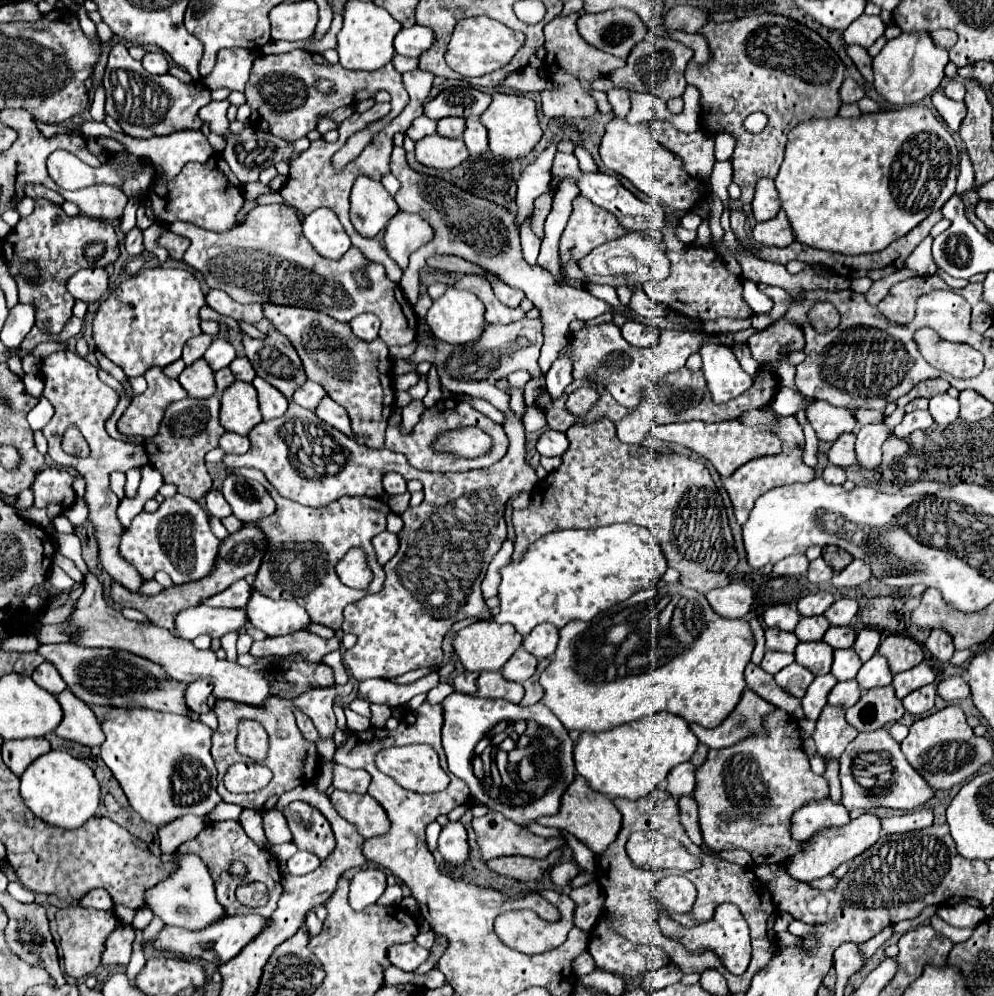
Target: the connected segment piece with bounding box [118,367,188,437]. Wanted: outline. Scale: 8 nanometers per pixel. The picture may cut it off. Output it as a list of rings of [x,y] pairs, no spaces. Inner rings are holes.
[[[152,367],[144,377],[148,381],[146,393],[134,397],[130,407],[118,419],[118,431],[122,435],[154,437],[158,433],[166,407],[172,401],[188,397],[182,385],[176,379],[168,379],[160,367]]]

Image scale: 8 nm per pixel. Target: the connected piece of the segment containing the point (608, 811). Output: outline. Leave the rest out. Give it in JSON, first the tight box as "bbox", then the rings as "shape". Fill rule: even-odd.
{"bbox":[538,775,622,855],"shape":[[[576,775],[576,779],[572,781],[572,785],[568,787],[568,791],[562,797],[560,811],[556,815],[552,815],[552,817],[540,817],[538,823],[546,825],[546,827],[556,827],[556,829],[568,831],[570,835],[574,835],[578,841],[582,841],[594,853],[600,855],[600,853],[604,853],[608,849],[610,843],[616,841],[618,831],[622,827],[622,815],[616,811],[614,803],[606,795],[594,793],[586,785],[586,779],[582,779],[580,775]]]}

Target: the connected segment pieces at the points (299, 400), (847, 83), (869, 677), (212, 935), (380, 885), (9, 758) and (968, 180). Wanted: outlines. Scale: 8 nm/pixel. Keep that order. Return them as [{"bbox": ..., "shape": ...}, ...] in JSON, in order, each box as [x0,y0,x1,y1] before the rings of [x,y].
[{"bbox":[292,381,326,411],"shape":[[[306,381],[302,387],[298,387],[298,391],[294,391],[292,395],[292,403],[300,405],[300,407],[306,407],[310,411],[316,409],[316,405],[320,403],[320,399],[326,395],[324,387],[318,385],[318,383],[312,383],[312,381]]]},{"bbox":[840,79,864,103],"shape":[[[844,79],[840,87],[840,97],[842,97],[842,103],[858,103],[864,97],[864,93],[854,79]]]},{"bbox":[856,655,892,689],"shape":[[[874,655],[870,661],[862,665],[862,669],[856,675],[856,681],[860,683],[862,689],[874,689],[874,687],[884,687],[892,683],[892,673],[888,669],[888,663],[882,655]]]},{"bbox":[152,915,266,963],"shape":[[[236,915],[236,917],[222,917],[218,919],[218,923],[212,923],[210,927],[202,929],[202,931],[186,931],[180,927],[170,927],[164,925],[160,929],[160,933],[156,935],[152,947],[160,953],[172,953],[172,955],[184,955],[184,957],[198,957],[200,961],[208,961],[208,963],[226,963],[230,961],[234,955],[240,953],[240,949],[244,945],[248,945],[266,925],[266,919],[260,915]]]},{"bbox":[348,869,386,911],"shape":[[[362,869],[350,881],[348,903],[354,911],[362,911],[368,905],[374,905],[386,889],[386,875],[380,869]]]},{"bbox":[2,737,50,777],"shape":[[[44,737],[10,739],[10,741],[4,741],[2,757],[4,757],[4,763],[12,769],[12,773],[20,777],[32,761],[36,761],[40,755],[48,751],[50,751],[50,743]]]},{"bbox":[956,147,974,195],"shape":[[[962,147],[960,151],[960,175],[958,175],[958,185],[956,185],[956,193],[962,195],[964,191],[970,191],[974,183],[974,169],[970,163],[970,157],[966,155],[966,149]]]}]

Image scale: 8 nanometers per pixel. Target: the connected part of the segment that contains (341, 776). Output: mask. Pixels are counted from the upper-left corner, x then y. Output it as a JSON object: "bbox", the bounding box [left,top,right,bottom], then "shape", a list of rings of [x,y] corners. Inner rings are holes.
{"bbox":[334,765,370,793],"shape":[[[334,765],[334,787],[350,793],[366,793],[370,785],[370,775],[364,769],[348,769],[344,765]]]}

